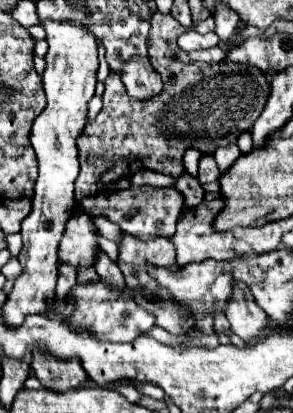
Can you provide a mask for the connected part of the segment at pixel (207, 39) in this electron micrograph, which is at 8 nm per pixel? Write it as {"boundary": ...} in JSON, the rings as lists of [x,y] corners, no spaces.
{"boundary":[[[189,29],[187,33],[183,33],[179,37],[179,47],[183,51],[199,51],[199,49],[209,49],[219,45],[219,37],[215,33],[207,33],[207,35],[199,35],[195,29]]]}

